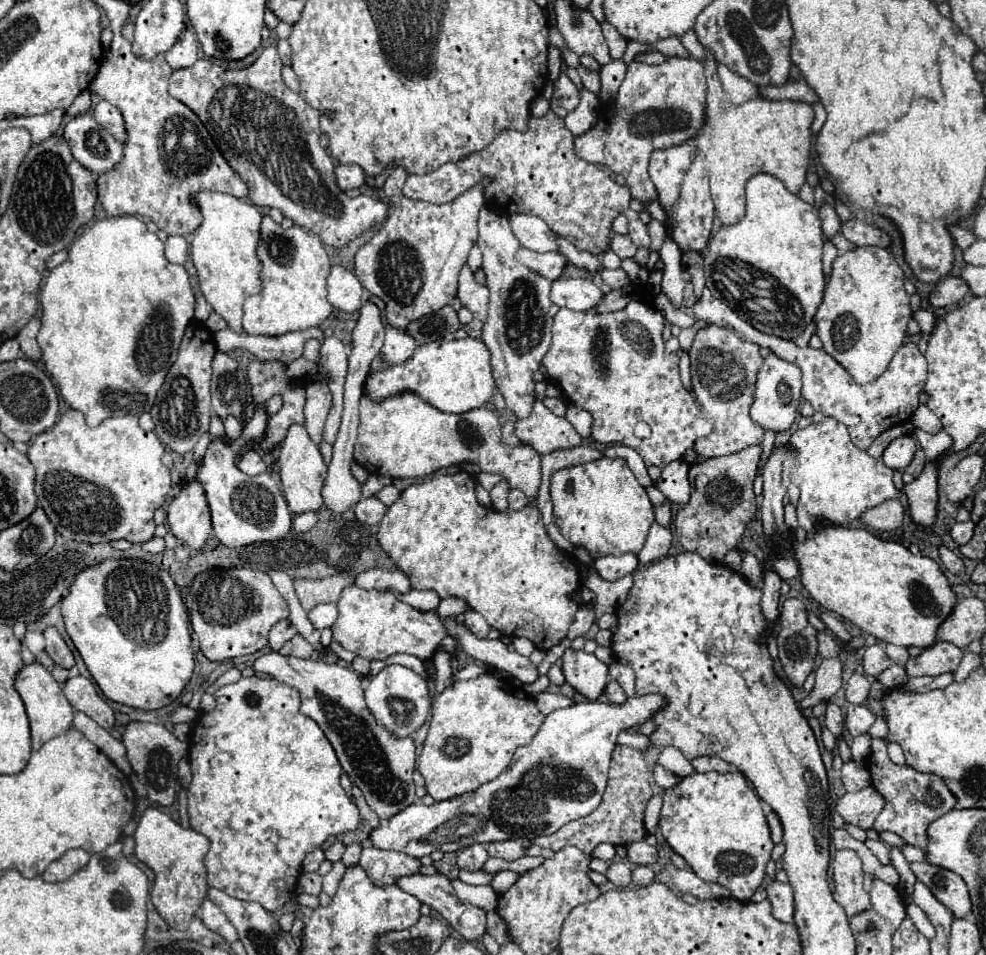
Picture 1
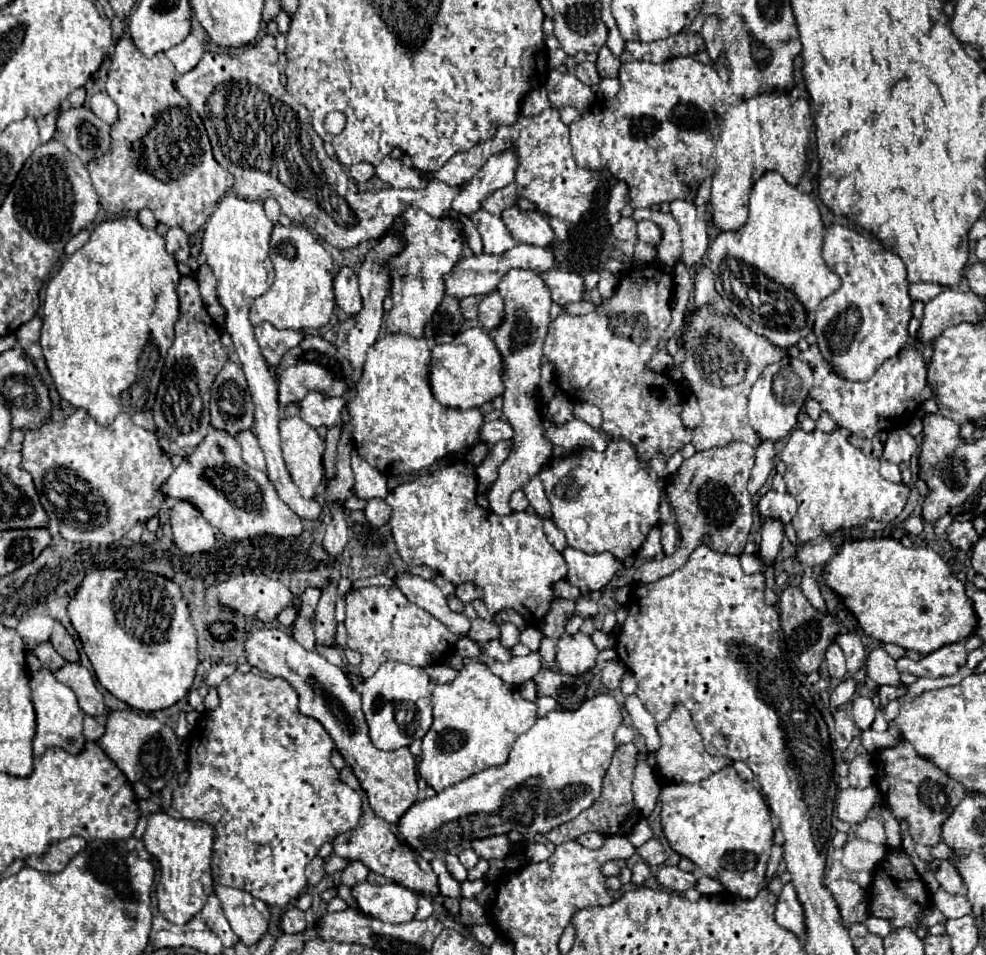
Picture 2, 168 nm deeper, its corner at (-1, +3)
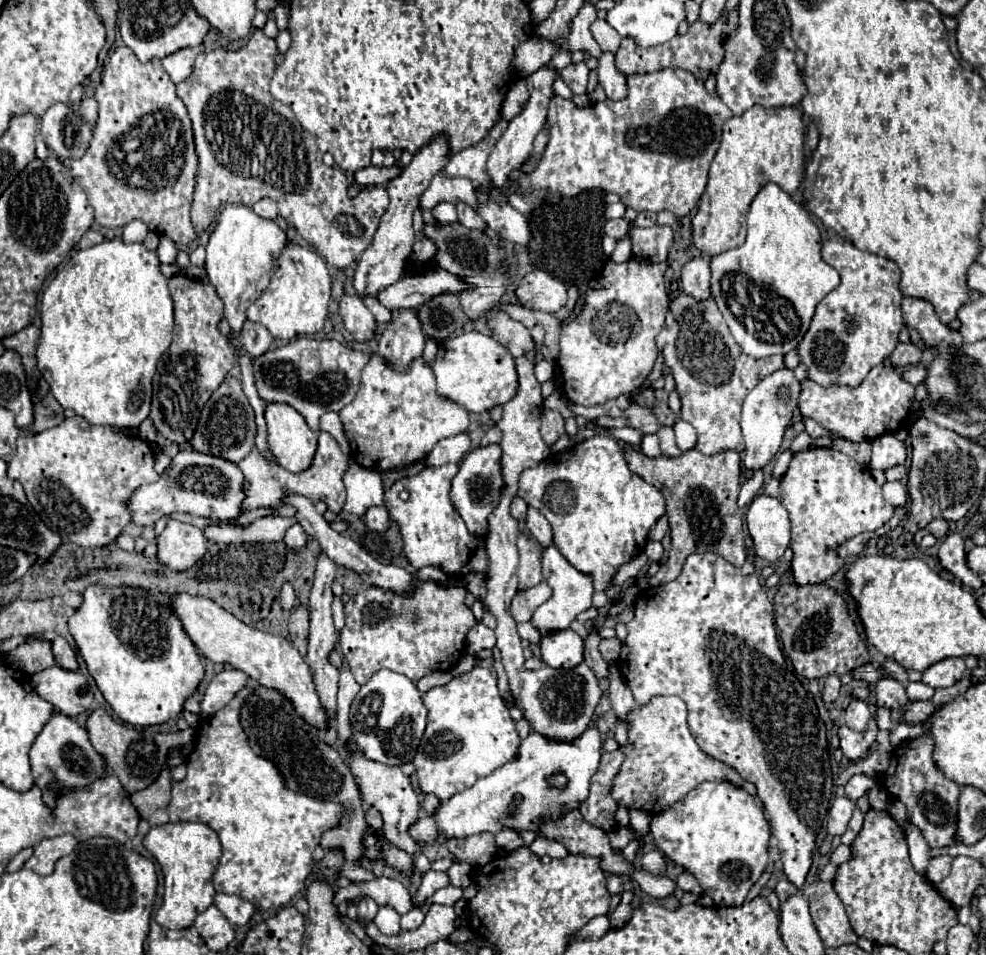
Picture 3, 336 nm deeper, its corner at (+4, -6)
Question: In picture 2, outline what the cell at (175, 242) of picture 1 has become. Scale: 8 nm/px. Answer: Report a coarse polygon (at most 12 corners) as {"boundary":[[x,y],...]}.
{"boundary":[[170,228],[164,236],[166,252],[180,262],[188,262],[188,234]]}

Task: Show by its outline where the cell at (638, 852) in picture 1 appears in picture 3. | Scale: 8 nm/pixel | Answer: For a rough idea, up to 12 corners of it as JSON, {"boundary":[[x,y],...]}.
{"boundary":[[659,851],[641,855],[641,869],[663,875],[665,859]]}

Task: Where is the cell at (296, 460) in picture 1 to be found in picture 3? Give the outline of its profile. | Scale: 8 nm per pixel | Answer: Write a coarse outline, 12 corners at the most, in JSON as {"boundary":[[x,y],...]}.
{"boundary":[[285,403],[265,411],[277,463],[301,473],[311,467],[317,433]]}

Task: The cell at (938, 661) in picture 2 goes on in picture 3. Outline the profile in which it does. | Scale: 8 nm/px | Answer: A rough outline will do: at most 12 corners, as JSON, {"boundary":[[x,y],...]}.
{"boundary":[[961,657],[937,661],[923,671],[923,683],[955,685],[965,673]]}

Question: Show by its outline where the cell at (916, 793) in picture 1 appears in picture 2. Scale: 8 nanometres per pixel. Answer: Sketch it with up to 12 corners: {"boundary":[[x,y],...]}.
{"boundary":[[906,740],[880,752],[880,792],[936,846],[960,786]]}

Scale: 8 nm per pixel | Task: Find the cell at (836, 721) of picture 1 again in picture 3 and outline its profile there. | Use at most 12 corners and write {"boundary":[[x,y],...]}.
{"boundary":[[875,715],[865,731],[839,727],[841,751],[857,761],[877,737]]}

